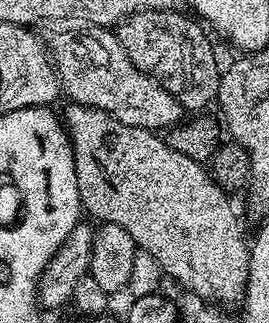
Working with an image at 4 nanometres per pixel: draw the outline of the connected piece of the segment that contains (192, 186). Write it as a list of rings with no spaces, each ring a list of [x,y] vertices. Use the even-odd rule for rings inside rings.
[[[66,104],[65,113],[63,112],[63,124],[67,132],[69,132],[69,142],[73,145],[73,158],[75,159],[75,175],[79,183],[79,195],[81,196],[81,207],[86,214],[89,213],[93,217],[98,217],[98,222],[108,223],[110,225],[118,225],[123,227],[123,231],[127,231],[127,235],[131,235],[131,239],[137,244],[138,250],[142,253],[149,253],[157,260],[157,266],[160,267],[162,274],[166,278],[169,277],[173,281],[178,281],[185,289],[190,289],[197,297],[202,297],[202,302],[216,303],[221,307],[229,307],[225,305],[233,305],[244,302],[245,288],[249,282],[249,247],[250,242],[245,241],[245,233],[241,230],[241,221],[237,218],[237,213],[233,210],[233,205],[229,202],[230,194],[224,189],[220,189],[213,182],[213,174],[202,162],[182,155],[180,151],[175,151],[175,147],[171,147],[166,143],[164,136],[158,135],[152,129],[144,129],[143,127],[131,127],[127,123],[119,123],[119,119],[115,119],[115,115],[111,115],[102,109],[95,107],[87,107],[86,105]]]

